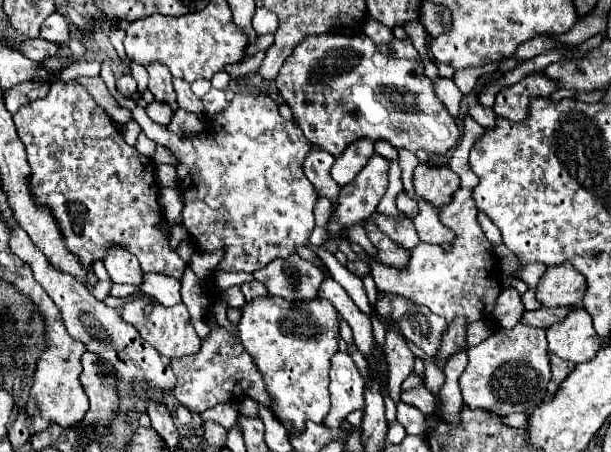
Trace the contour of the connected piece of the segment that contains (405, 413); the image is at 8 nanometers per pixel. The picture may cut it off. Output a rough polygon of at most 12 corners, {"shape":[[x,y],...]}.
{"shape":[[397,403],[397,421],[407,433],[425,433],[425,415]]}

